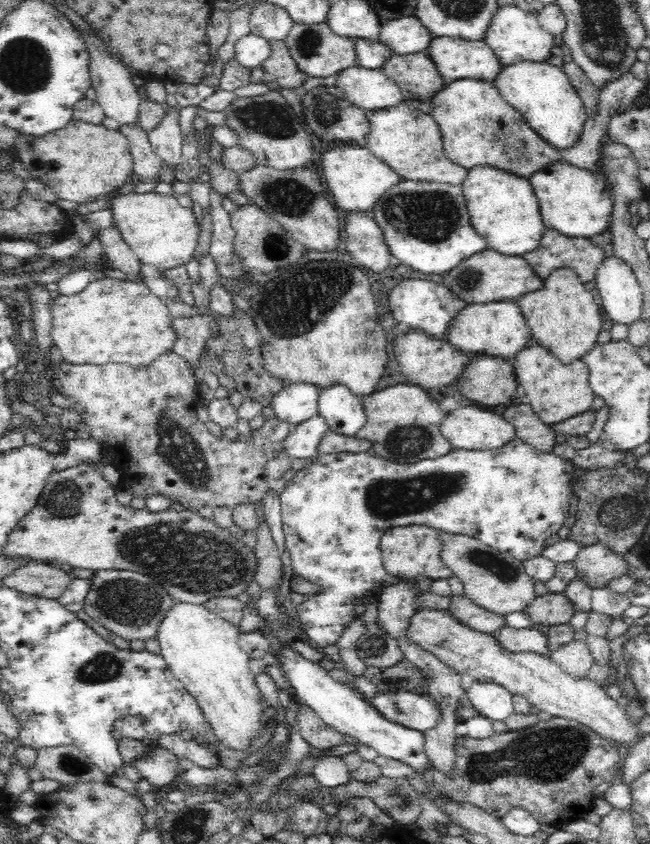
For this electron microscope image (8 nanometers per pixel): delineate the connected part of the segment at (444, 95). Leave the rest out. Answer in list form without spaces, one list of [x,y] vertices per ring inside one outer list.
[[[474,78],[454,81],[444,85],[428,102],[432,106],[430,115],[442,133],[445,156],[468,170],[486,164],[529,179],[537,170],[562,158],[563,151],[532,130],[522,114],[504,100],[493,82]]]

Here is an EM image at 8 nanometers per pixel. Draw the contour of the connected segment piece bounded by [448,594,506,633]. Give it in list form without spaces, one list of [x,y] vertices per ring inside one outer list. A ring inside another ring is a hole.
[[[464,594],[452,596],[448,611],[460,623],[483,633],[498,632],[506,626],[504,615],[480,608]]]

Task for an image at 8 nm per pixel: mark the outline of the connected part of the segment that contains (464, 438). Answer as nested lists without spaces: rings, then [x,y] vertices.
[[[462,405],[460,408],[446,414],[440,424],[440,430],[445,439],[452,443],[454,449],[494,450],[516,438],[516,427],[508,422],[503,415],[498,415],[478,405]]]

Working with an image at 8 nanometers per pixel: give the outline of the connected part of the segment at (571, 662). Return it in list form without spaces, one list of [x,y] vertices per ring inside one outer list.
[[[574,639],[568,644],[553,650],[548,655],[552,661],[562,667],[564,672],[578,679],[587,678],[587,672],[595,663],[592,653],[588,649],[588,643],[584,639]]]

